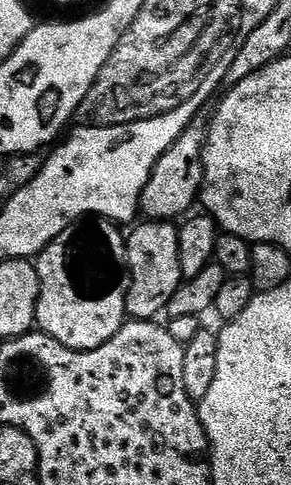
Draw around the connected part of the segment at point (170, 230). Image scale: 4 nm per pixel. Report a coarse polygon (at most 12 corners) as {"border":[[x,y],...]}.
{"border":[[174,222],[126,239],[126,312],[154,320],[184,281]]}

